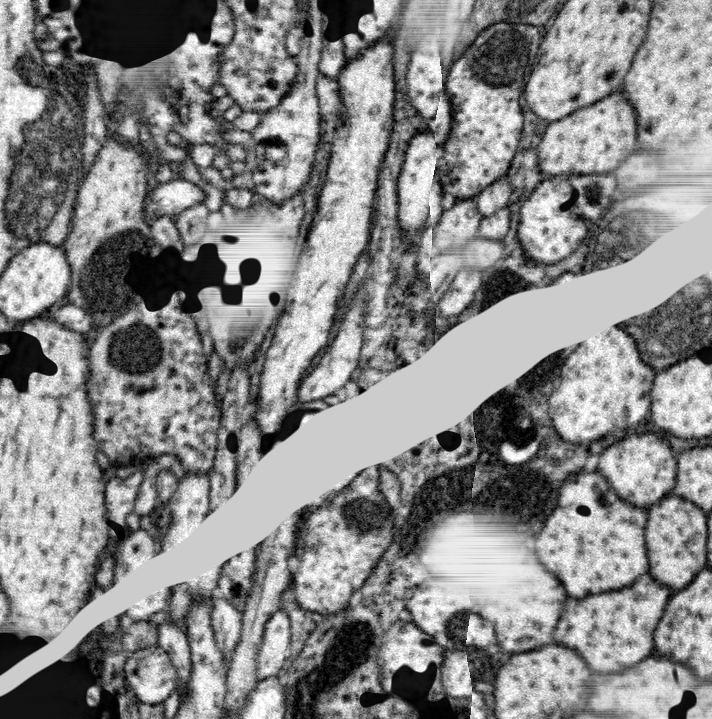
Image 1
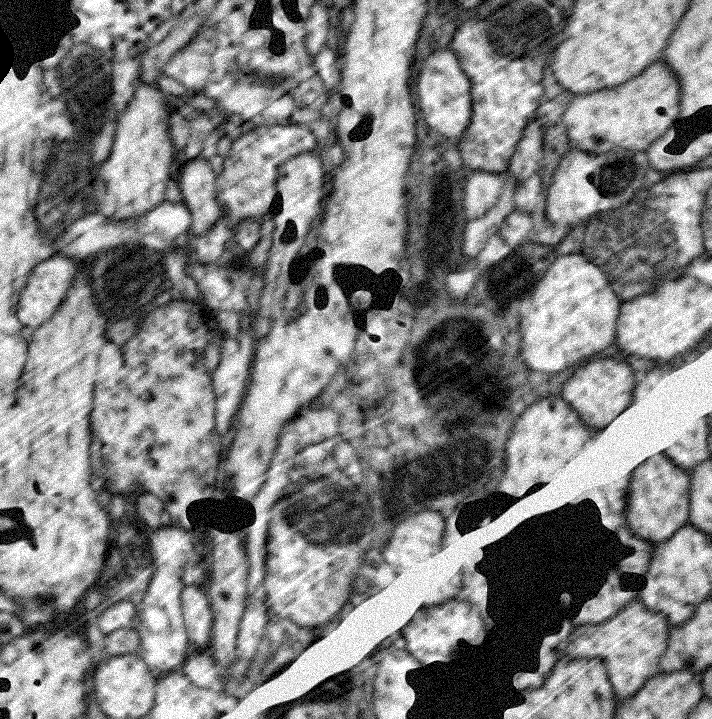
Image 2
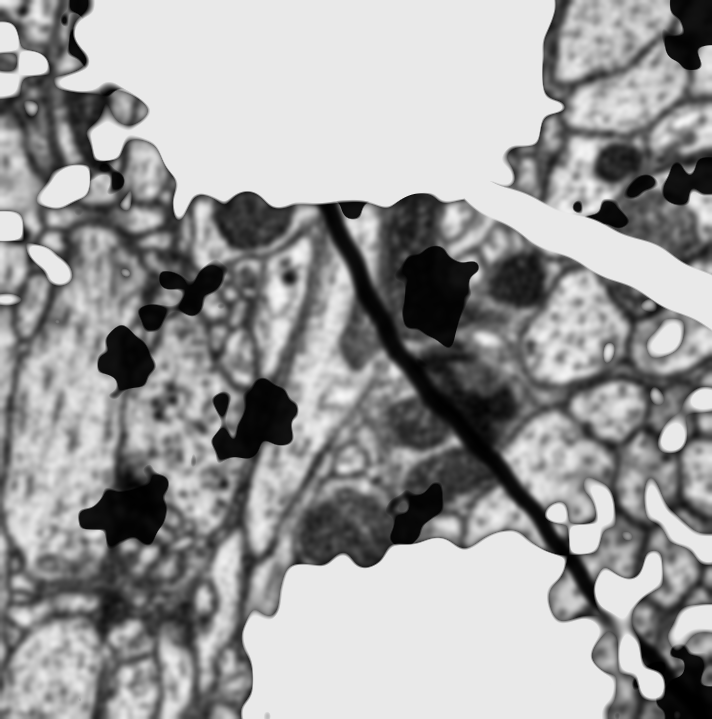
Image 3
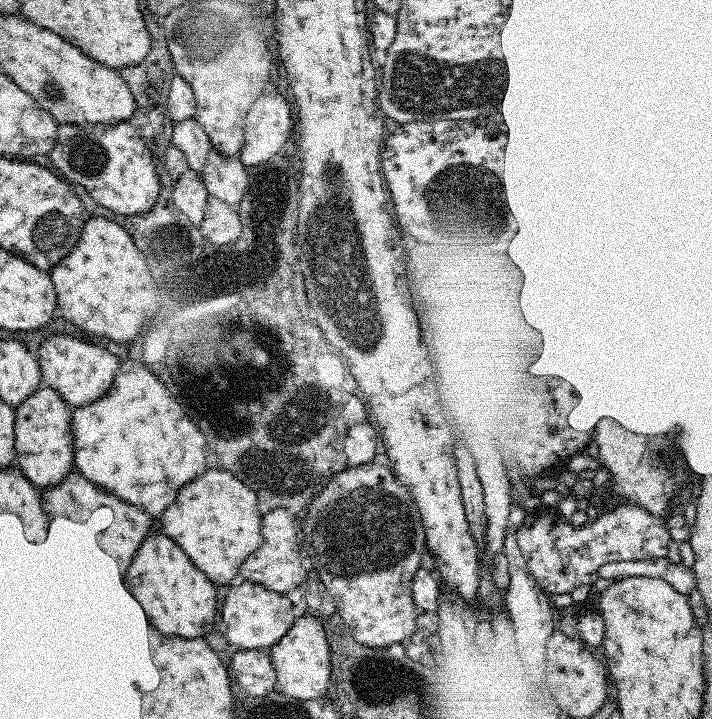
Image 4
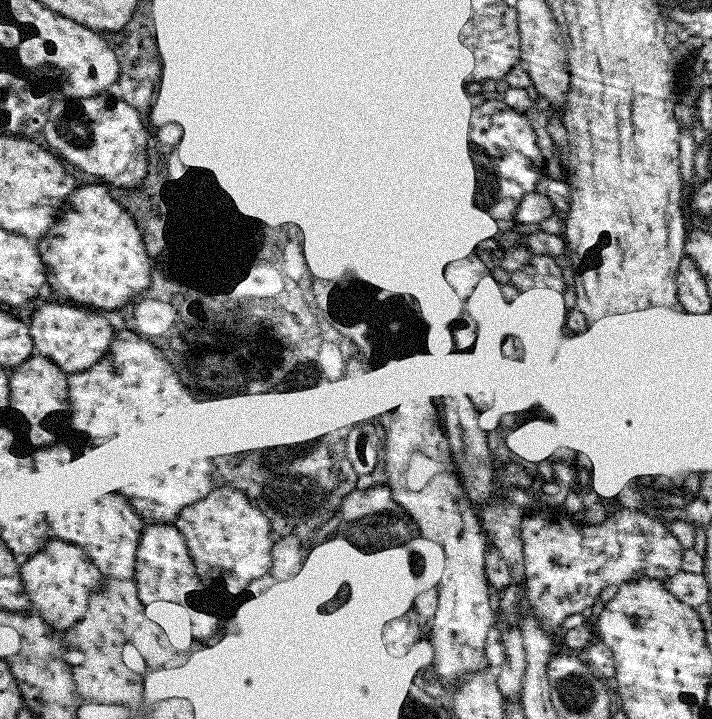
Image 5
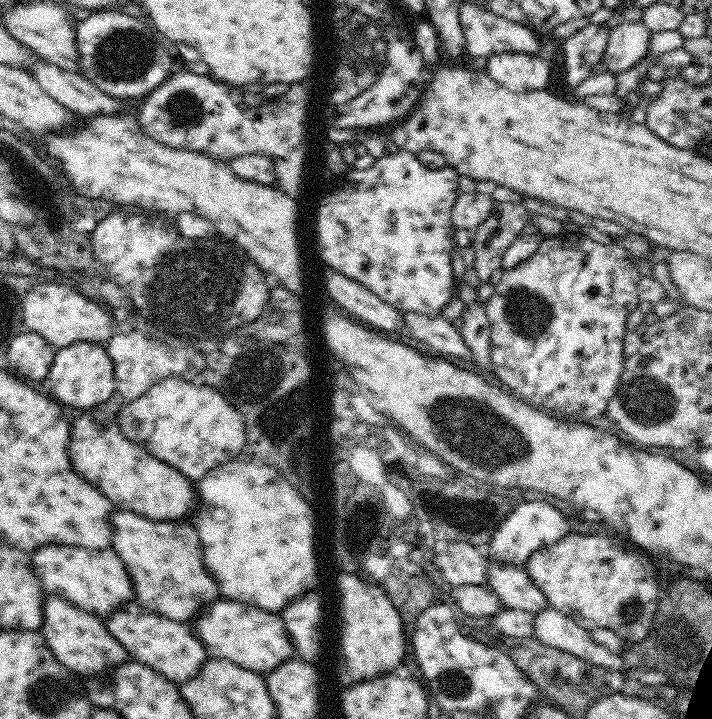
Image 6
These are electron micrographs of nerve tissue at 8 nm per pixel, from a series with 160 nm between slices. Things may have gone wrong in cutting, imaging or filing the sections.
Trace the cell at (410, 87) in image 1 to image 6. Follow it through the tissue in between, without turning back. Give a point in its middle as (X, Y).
(534, 524)

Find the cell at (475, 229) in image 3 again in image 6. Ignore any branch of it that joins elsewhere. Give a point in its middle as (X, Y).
(550, 625)

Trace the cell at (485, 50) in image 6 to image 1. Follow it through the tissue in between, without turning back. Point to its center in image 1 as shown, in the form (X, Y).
(173, 197)

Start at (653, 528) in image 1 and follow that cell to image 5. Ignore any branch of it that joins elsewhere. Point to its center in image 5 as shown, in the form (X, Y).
(39, 404)

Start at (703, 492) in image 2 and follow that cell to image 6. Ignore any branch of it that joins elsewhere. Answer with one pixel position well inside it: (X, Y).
(227, 699)

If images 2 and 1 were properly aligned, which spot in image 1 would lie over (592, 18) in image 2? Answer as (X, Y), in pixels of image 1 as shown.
(569, 28)

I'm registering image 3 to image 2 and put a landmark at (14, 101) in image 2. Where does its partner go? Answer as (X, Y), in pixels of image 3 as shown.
(12, 126)

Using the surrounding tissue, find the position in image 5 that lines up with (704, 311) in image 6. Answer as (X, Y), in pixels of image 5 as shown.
(514, 25)

